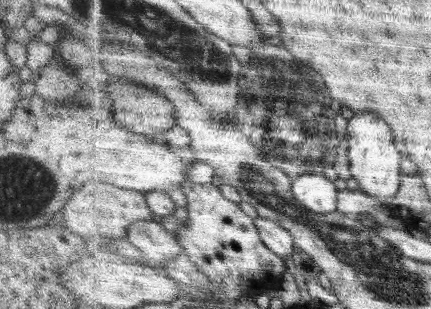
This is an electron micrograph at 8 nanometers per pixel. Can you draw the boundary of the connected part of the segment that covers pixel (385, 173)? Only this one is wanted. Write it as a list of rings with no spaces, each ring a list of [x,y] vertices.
[[[361,113],[349,120],[348,137],[350,143],[349,158],[352,177],[361,183],[361,188],[371,195],[393,201],[400,193],[401,177],[403,177],[403,153],[395,145],[395,135],[391,125],[379,113]]]

